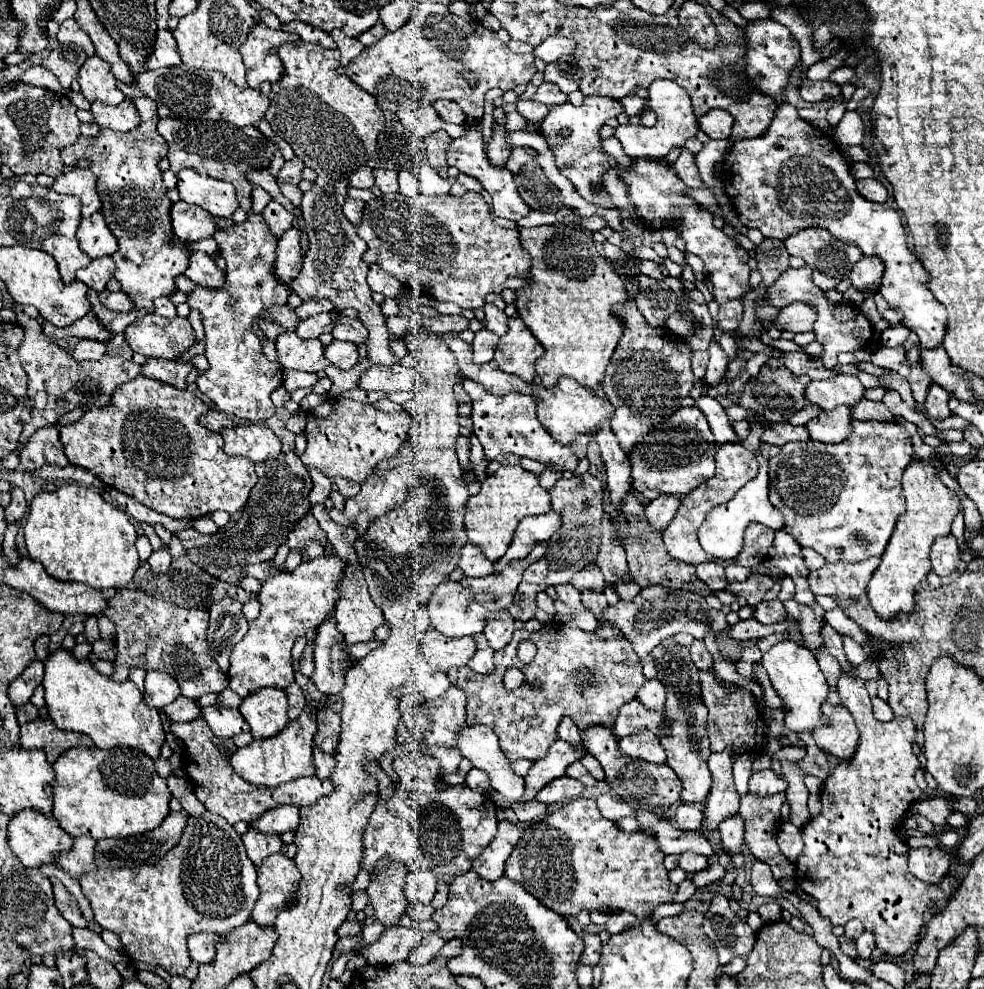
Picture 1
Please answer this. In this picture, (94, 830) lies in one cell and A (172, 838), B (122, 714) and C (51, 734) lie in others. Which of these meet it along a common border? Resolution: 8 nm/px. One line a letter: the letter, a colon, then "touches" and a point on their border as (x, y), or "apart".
A: touches (138, 834)
B: touches (126, 747)
C: touches (64, 751)

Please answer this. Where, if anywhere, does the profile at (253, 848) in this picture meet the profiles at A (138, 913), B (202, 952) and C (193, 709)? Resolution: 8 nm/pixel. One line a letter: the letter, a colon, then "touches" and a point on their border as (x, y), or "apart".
A: touches (246, 853)
B: apart
C: apart

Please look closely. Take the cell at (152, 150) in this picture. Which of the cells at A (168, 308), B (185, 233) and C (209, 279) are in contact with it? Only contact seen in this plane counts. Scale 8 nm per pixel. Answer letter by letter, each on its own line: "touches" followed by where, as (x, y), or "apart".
A: touches (155, 299)
B: touches (171, 226)
C: touches (188, 263)

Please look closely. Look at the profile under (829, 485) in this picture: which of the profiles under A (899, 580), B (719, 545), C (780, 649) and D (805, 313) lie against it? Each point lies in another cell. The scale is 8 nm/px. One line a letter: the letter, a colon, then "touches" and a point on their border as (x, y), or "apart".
A: touches (905, 506)
B: touches (768, 496)
C: apart
D: apart

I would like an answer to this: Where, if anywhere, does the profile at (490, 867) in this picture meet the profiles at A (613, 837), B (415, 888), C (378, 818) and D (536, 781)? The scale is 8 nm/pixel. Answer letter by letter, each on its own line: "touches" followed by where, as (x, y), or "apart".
A: touches (511, 851)
B: apart
C: touches (486, 846)
D: apart

